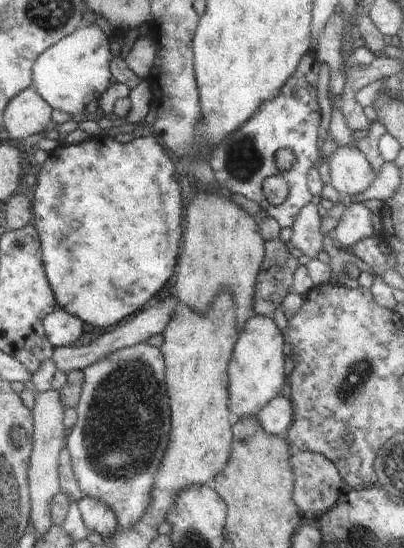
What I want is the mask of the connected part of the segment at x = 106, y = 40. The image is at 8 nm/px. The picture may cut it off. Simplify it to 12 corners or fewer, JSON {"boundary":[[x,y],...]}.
{"boundary":[[95,24],[51,45],[32,87],[88,117],[114,77],[112,38]]}

